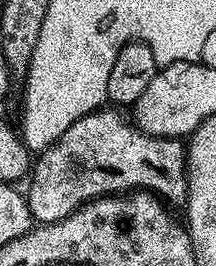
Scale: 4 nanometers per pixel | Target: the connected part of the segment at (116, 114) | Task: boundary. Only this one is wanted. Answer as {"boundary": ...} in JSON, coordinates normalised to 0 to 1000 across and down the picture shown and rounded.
{"boundary":[[[542,406],[426,414],[167,583],[125,669],[125,756],[157,838],[269,835],[449,744],[639,714],[685,714],[782,767],[852,763],[861,538],[829,519],[699,511],[560,429]]]}

